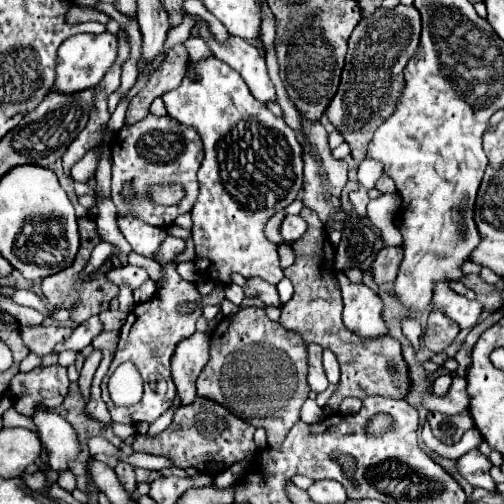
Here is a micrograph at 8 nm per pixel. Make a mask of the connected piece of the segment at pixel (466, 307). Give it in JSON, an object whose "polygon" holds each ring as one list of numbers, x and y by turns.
{"polygon":[[438,284,434,292,434,308,442,308,446,316,456,320,460,328,472,328,480,322,484,306,478,300,468,300,448,288,448,284]]}

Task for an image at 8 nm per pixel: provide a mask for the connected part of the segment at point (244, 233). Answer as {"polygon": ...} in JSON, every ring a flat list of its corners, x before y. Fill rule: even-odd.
{"polygon":[[208,58,190,64,196,70,196,80,184,78,176,90,170,90,162,96,162,102,176,122,196,128,204,144,204,160,198,170,200,194,192,208,192,238,196,244,196,268,214,282,228,284,230,274,238,272,244,278,258,276,270,284,278,284,284,278,278,260,278,246,264,236,264,226,270,216,278,210,284,210,292,200,298,198,302,188,302,144,296,138,296,132,286,126,282,118,276,118,264,104,260,104,244,80,218,58]]}

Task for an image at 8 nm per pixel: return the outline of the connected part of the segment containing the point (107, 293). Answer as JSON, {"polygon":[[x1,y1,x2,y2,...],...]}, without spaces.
{"polygon":[[82,216,78,218,78,226,80,226,80,238,82,238,82,244,80,244,80,250,78,250,78,256,74,260,74,264,66,270,62,270,60,274,54,274,54,276,48,276,42,280,42,294,46,298,46,302,52,306,52,308,66,308,70,310,70,320,74,324,82,324,84,320,88,320,92,314,100,314,104,310,108,310,110,302,116,298,118,294,118,286,114,286,106,274,96,274,94,278,88,274,84,278,80,278,84,266,88,264,90,256,92,256,92,250,94,246,100,242,100,234,98,234,98,228,96,228,96,220,94,218,88,218,88,216]]}

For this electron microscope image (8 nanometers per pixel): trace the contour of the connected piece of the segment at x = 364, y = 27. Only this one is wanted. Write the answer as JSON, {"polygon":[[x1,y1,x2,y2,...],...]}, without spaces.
{"polygon":[[398,4,396,8,378,8,370,18,360,20,348,40,346,66,340,88,330,102,326,114,352,146,352,158,362,162,374,130,394,112,394,106,404,88,402,72,414,56,420,42,420,12,414,6]]}

